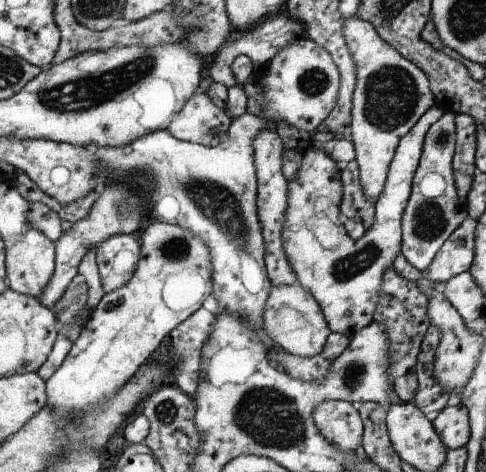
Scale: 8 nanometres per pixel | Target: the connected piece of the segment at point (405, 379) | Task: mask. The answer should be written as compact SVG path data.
M392 267L382 282L381 300L378 302L374 321L384 324L390 336L390 371L394 382L395 394L402 402L411 402L418 392L417 357L424 336L431 326L427 296L422 294L415 282L398 275Z

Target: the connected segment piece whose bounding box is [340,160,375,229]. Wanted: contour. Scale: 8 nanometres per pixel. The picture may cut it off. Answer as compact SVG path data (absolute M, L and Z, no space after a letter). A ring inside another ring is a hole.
M355 160L341 166L340 177L344 186L344 198L340 204L344 219L360 220L366 229L370 228L375 216L375 202L372 202L372 198L366 198L362 192L359 167Z

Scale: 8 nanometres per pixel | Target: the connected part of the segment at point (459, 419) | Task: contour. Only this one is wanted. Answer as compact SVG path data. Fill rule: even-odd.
M446 406L432 422L449 450L465 447L470 440L469 411L463 406Z

